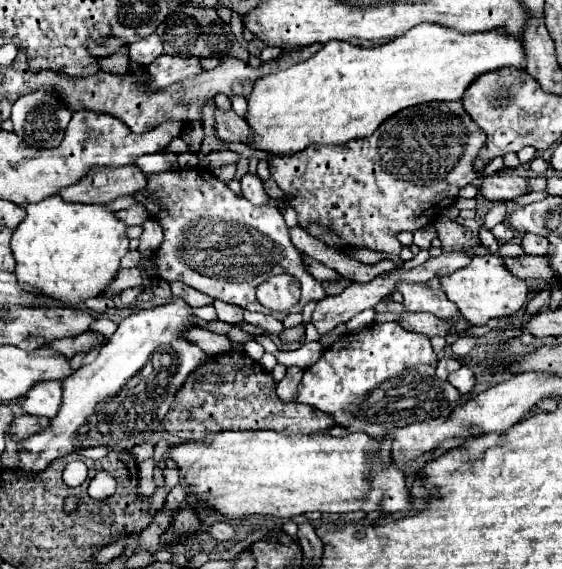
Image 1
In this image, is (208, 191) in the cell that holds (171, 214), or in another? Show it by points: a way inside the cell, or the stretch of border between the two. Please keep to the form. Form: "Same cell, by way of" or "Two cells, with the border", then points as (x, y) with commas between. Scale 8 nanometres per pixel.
Same cell, by way of (178, 205), (205, 205)

